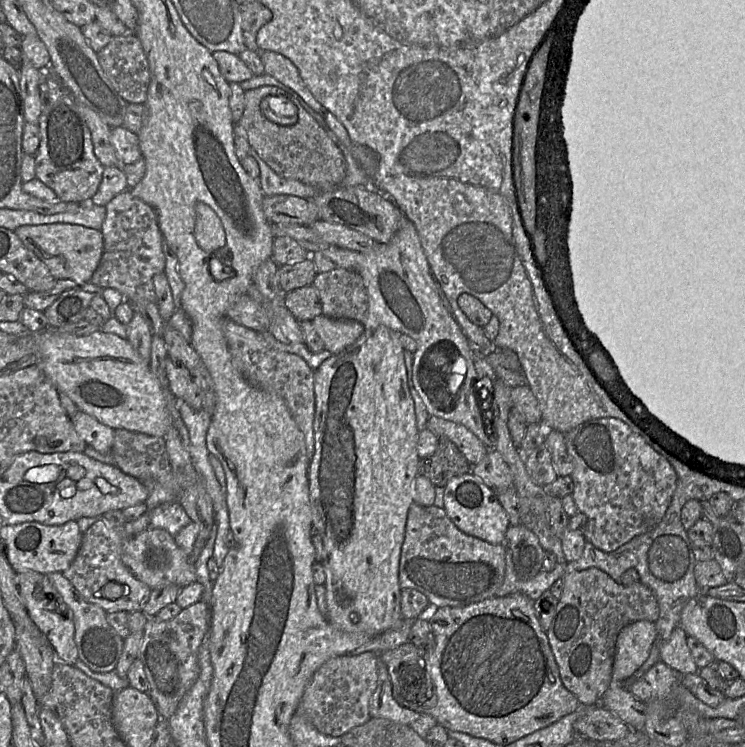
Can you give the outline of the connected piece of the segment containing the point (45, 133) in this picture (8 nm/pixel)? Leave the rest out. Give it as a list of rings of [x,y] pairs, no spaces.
[[[49,70],[42,72],[39,83],[40,144],[34,155],[35,175],[38,180],[55,192],[59,201],[89,203],[99,188],[104,166],[94,155],[91,133],[78,112],[77,101]]]

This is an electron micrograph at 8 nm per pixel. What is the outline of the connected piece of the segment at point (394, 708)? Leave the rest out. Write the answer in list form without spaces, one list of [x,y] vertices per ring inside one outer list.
[[[378,664],[377,686],[369,703],[370,717],[386,718],[393,722],[411,725],[420,714],[400,705],[392,695],[392,685],[385,665]]]

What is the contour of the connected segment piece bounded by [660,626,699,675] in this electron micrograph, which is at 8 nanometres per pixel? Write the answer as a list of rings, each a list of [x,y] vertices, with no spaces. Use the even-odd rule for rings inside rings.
[[[681,626],[672,632],[669,640],[662,646],[660,653],[661,661],[683,675],[699,672],[687,644],[686,633]]]

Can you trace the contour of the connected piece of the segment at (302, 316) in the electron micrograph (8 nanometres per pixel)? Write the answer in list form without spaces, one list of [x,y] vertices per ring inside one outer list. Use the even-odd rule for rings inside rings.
[[[313,284],[288,292],[283,303],[298,321],[313,321],[323,315],[320,295]]]

